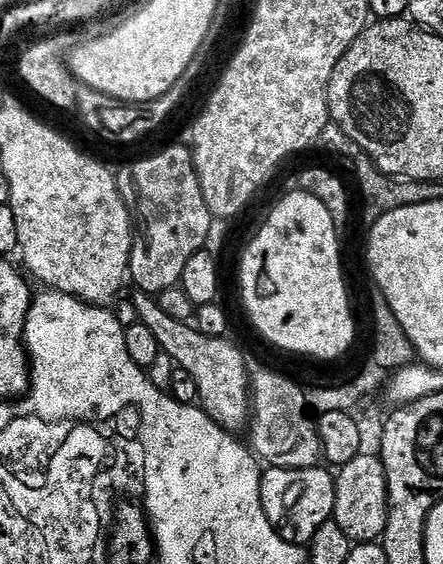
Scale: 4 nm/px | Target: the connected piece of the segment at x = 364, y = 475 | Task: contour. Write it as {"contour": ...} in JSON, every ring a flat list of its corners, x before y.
{"contour":[[363,452,342,466,336,474,336,504,334,505,335,521,351,543,377,543,390,519,389,490,387,488,386,466,377,453]]}

